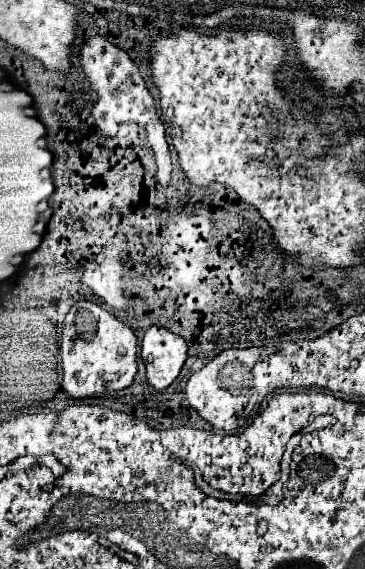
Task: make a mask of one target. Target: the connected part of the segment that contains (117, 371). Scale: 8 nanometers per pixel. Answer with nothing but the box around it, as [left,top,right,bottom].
[59,300,137,398]

